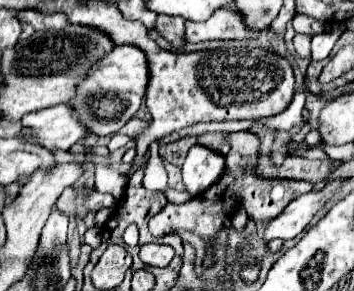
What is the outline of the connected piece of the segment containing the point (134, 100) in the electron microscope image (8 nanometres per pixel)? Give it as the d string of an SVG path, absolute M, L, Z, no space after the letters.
M114 46L110 54L106 54L96 68L90 70L90 74L80 82L76 98L70 100L74 110L78 112L80 120L88 126L94 134L116 134L118 128L122 128L140 108L144 94L146 94L146 82L150 80L150 70L146 66L146 54L138 50L136 46Z

